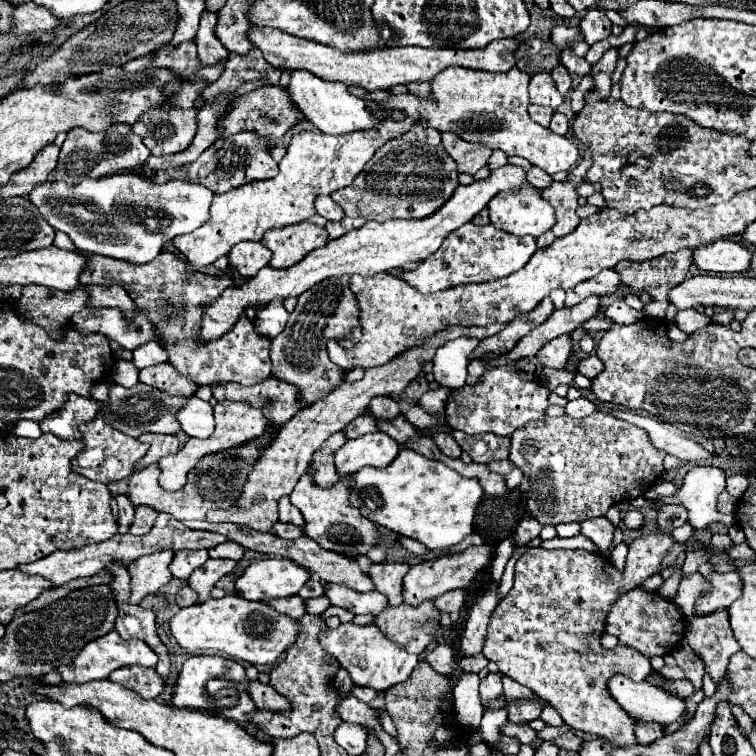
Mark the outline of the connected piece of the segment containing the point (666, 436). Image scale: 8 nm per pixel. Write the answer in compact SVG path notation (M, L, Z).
M629 411L631 423L647 429L651 443L669 453L679 457L683 463L689 461L703 461L711 457L711 453L706 451L697 441L693 441L688 435L673 432L673 425L653 421L651 417L639 413L639 411Z

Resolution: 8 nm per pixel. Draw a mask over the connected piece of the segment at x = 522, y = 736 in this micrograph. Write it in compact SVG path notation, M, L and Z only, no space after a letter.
M505 723L501 727L501 733L503 735L509 735L509 737L517 737L521 743L531 743L537 739L535 731L529 727L529 725L515 725L515 723Z

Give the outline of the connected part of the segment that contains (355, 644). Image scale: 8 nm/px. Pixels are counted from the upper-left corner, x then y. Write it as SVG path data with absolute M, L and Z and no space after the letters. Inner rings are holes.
M341 623L337 629L327 629L325 633L321 633L321 645L349 673L353 685L371 687L375 691L387 691L393 685L407 681L407 677L419 663L417 655L407 653L399 643L385 637L375 623L363 627L355 623Z

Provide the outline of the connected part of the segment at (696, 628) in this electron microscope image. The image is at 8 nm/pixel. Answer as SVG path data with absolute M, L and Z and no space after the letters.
M727 609L713 617L689 617L685 639L703 659L705 673L713 677L715 685L719 685L721 677L725 677L729 657L741 649L733 637Z

